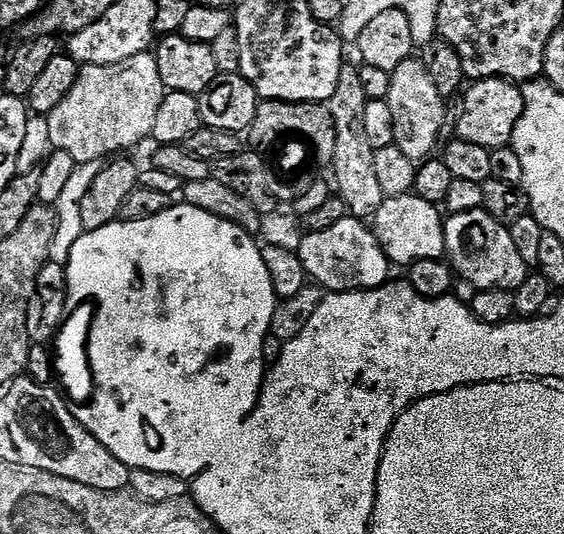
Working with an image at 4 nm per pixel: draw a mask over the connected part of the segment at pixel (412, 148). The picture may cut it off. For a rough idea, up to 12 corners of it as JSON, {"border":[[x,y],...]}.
{"border":[[418,57],[391,71],[395,145],[417,164],[436,153],[444,94]]}

